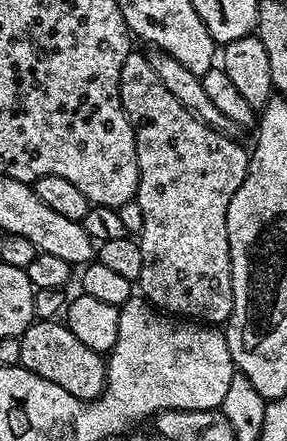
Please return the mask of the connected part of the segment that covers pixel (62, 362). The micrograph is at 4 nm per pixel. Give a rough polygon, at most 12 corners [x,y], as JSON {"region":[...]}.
{"region":[[58,320],[19,338],[23,368],[82,401],[107,388],[104,354]]}

